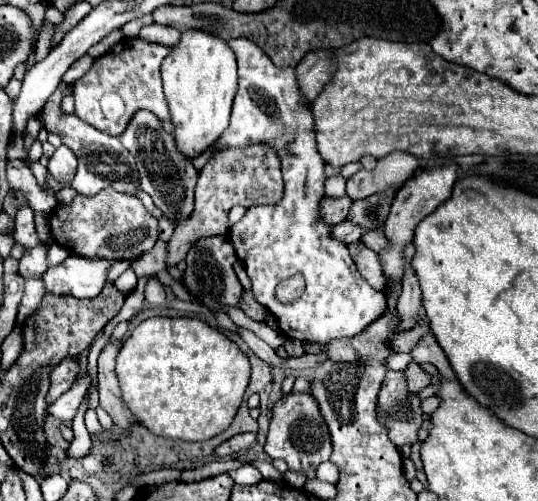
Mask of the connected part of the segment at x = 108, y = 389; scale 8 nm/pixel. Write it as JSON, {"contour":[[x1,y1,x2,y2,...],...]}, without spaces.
{"contour":[[107,343,99,355,99,373,97,373,99,403,111,415,113,423,121,431,129,431,133,425,137,425,137,421,133,419,131,411,121,399,121,389,119,389,117,375,115,375,115,357,117,357,117,347,113,343]]}

